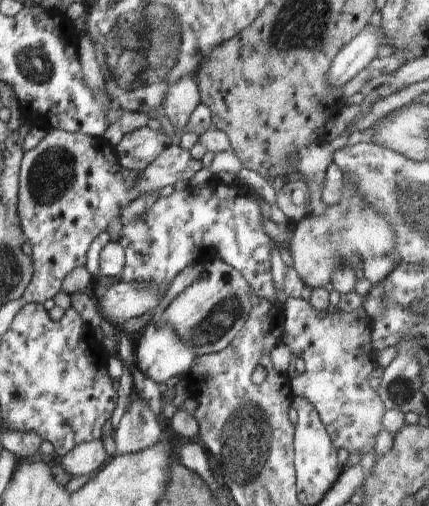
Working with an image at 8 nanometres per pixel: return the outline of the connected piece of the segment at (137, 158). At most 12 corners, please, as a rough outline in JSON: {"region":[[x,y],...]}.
{"region":[[148,126],[126,133],[117,161],[142,172],[167,146]]}

